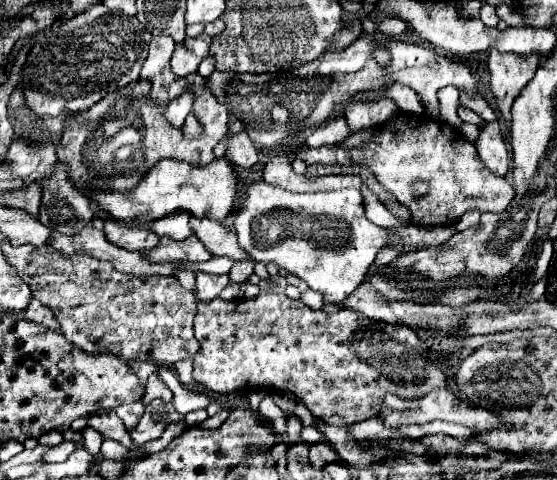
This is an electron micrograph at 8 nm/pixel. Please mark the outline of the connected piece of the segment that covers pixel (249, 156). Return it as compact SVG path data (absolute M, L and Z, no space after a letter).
M241 132L241 134L231 136L225 158L241 168L251 168L257 164L257 148L251 142L251 138L245 132Z

